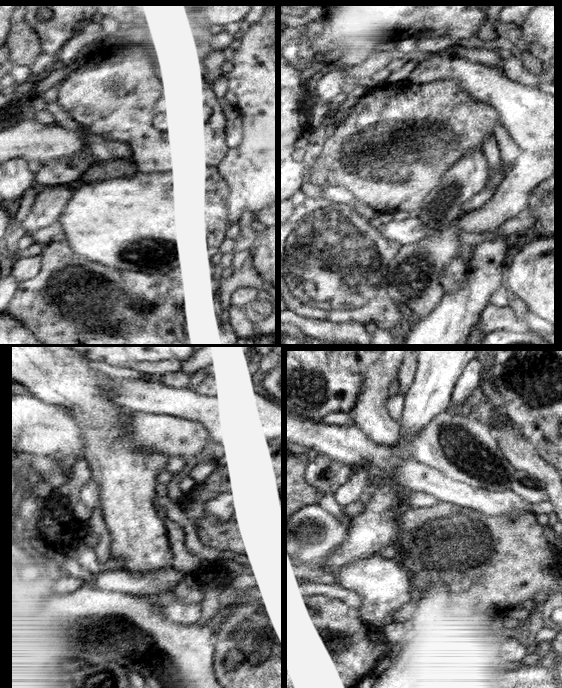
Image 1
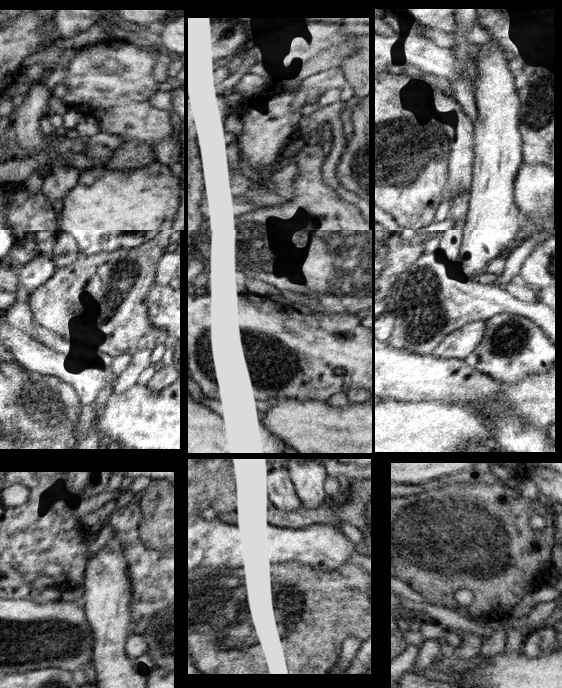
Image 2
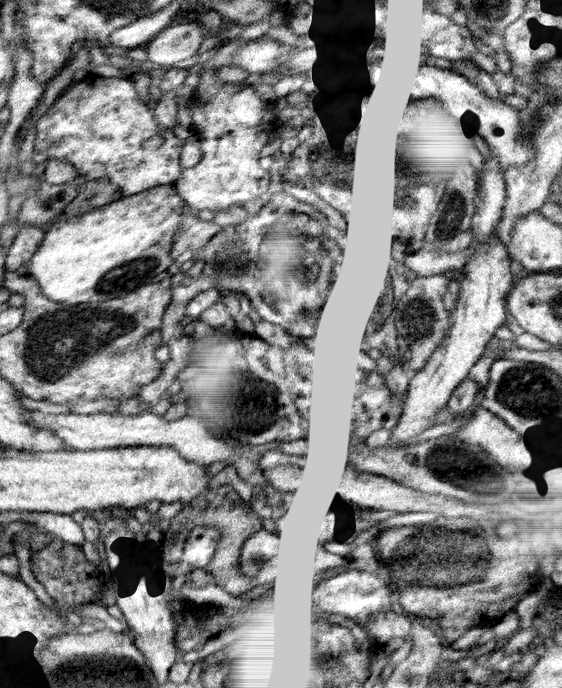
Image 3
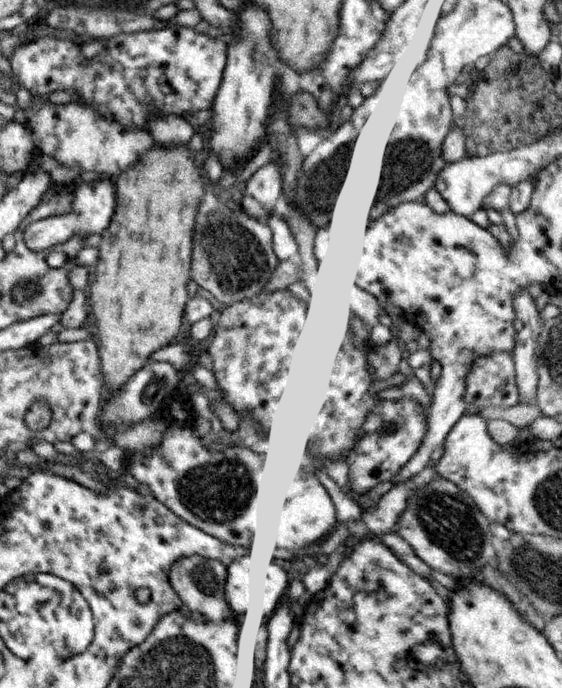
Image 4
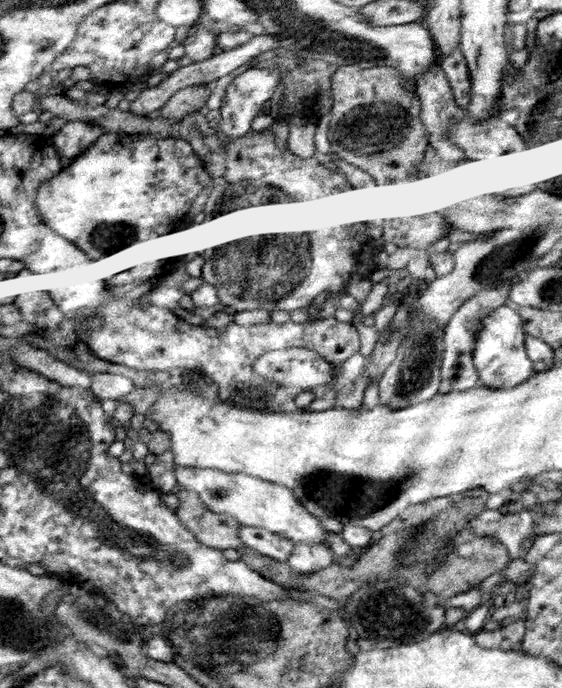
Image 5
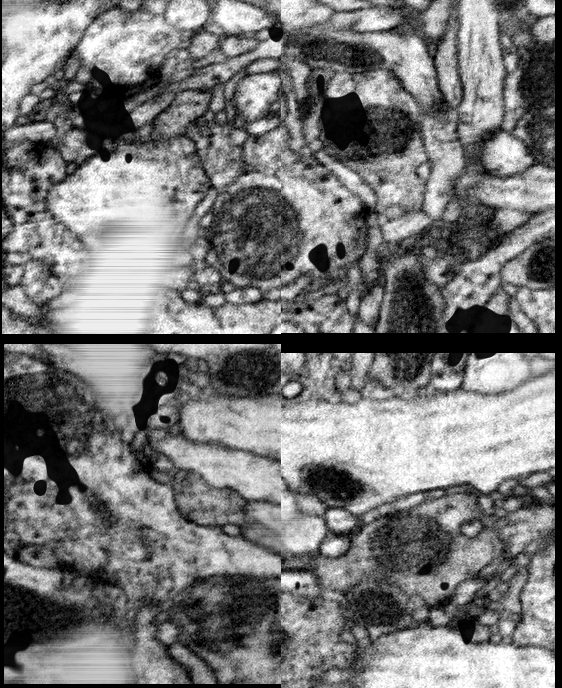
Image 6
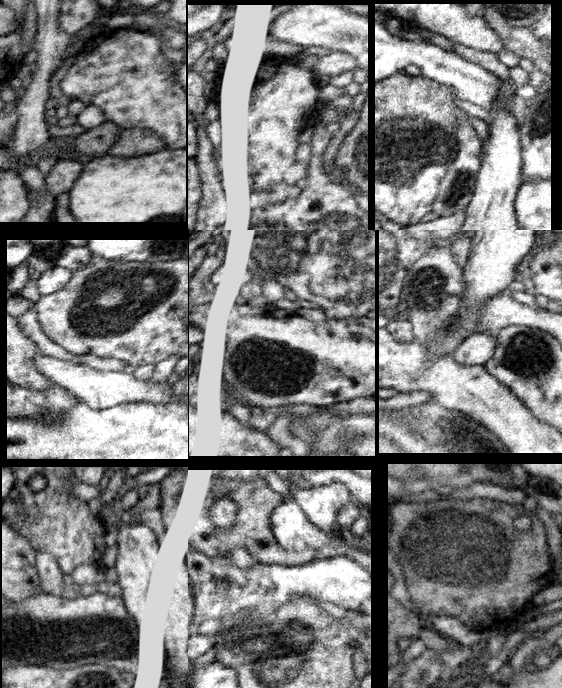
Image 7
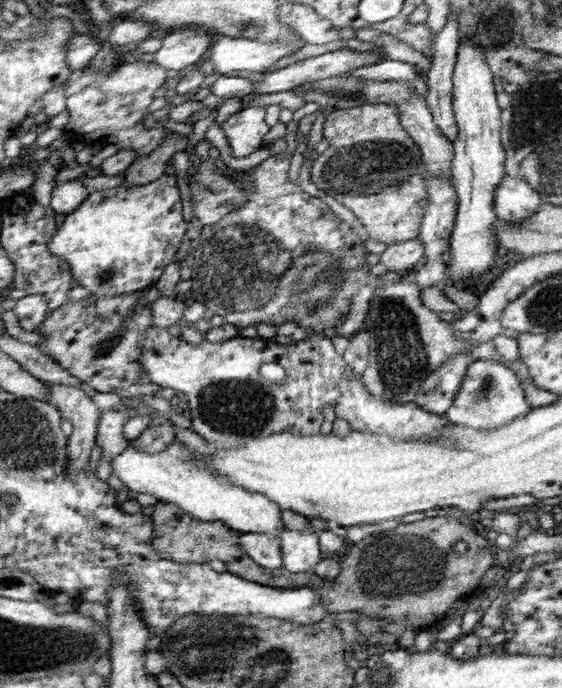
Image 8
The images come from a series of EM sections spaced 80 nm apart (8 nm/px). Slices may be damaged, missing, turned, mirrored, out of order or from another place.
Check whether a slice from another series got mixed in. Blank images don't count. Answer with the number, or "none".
4

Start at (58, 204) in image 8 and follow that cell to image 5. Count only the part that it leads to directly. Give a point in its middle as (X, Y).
(75, 139)

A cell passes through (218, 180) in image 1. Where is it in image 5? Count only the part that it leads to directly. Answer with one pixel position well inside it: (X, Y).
(125, 202)

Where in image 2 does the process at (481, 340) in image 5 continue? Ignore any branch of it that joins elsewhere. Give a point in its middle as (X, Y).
(513, 349)

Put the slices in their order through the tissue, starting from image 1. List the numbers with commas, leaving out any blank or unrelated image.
1, 3, 7, 2, 8, 6, 5

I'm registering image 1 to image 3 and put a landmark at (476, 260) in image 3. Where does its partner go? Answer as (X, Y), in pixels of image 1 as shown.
(478, 225)

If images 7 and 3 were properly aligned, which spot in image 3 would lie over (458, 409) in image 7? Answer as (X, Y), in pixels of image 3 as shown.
(454, 446)

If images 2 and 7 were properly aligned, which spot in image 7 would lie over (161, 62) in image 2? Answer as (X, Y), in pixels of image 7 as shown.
(166, 39)

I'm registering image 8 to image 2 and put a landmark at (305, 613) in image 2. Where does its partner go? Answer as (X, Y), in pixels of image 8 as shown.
(289, 671)

